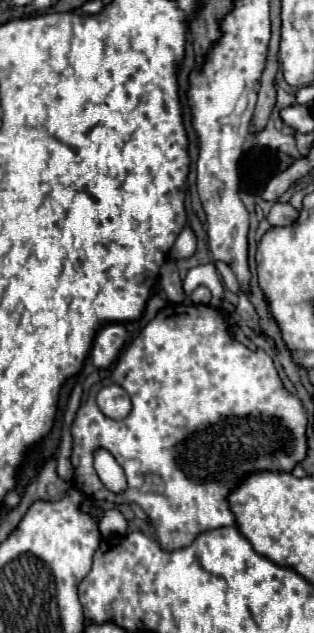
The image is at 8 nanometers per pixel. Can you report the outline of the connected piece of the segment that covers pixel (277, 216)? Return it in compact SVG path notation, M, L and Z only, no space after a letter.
M274 203L266 219L272 227L286 227L298 219L298 211L290 203Z

